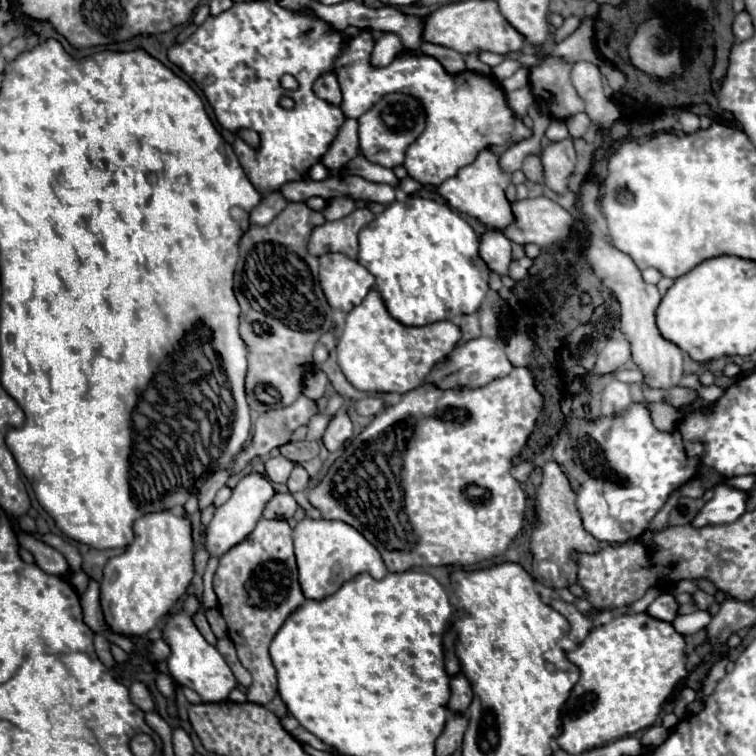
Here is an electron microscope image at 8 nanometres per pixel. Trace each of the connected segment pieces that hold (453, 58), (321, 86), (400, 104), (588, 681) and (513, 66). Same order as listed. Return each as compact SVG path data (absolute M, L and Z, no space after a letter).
M423 41L423 43L421 43L421 51L427 53L427 55L433 55L435 59L439 59L441 65L447 67L449 73L457 73L457 71L463 71L463 69L465 69L463 55L457 53L457 51L453 51L453 49L449 49L449 47Z
M325 73L321 75L315 83L313 83L313 93L331 103L331 105L339 105L341 103L341 89L339 89L339 83L337 83L337 77L333 73Z
M405 93L385 95L379 103L375 103L367 113L359 119L359 149L365 159L377 163L381 167L397 167L403 163L407 147L421 135L425 129L425 113L417 99Z
M619 613L607 625L593 629L585 637L585 641L577 645L575 651L567 653L567 659L579 669L579 681L561 709L561 733L557 735L557 745L571 755L581 755L587 749L607 745L609 741L651 727L651 723L657 719L661 711L663 701L671 695L673 687L687 675L683 649L683 635L679 635L671 623L657 621L647 613Z
M507 59L507 61L503 61L503 63L499 63L497 67L493 67L491 69L491 73L497 77L497 79L507 79L507 77L511 77L517 69L521 67L521 63L519 61L511 61L511 59Z

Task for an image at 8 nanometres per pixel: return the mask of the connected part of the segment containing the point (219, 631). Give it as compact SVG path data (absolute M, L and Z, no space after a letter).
M209 609L209 611L205 611L205 615L207 615L207 621L209 621L215 637L223 639L225 637L225 621L223 621L221 613L217 609Z

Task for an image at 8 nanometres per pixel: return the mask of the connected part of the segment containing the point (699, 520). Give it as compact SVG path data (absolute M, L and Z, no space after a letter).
M721 483L715 487L713 499L707 501L705 507L699 511L699 515L693 519L693 525L703 527L703 525L733 523L745 513L745 505L747 505L747 491Z

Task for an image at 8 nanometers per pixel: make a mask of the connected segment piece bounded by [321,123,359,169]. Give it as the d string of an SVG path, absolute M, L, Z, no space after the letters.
M353 123L353 127L343 125L339 129L339 135L335 137L335 141L331 143L329 151L321 159L321 163L329 169L341 169L357 153L359 153L359 149L357 149L357 127L355 127L355 123Z

